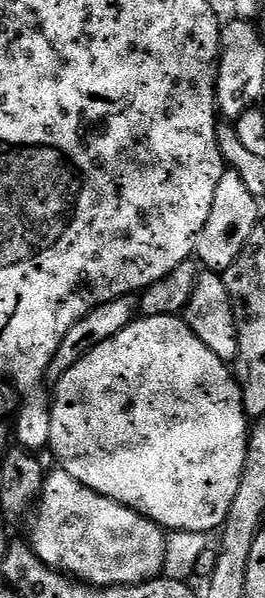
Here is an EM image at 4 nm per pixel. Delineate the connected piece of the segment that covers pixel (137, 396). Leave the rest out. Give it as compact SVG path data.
M140 316L132 321L125 331L113 335L113 339L105 339L93 351L83 354L63 377L58 378L59 390L53 393L51 403L51 444L50 452L55 452L58 468L64 469L77 483L85 483L93 491L135 510L143 517L154 521L160 529L171 533L206 533L222 530L225 519L229 515L229 507L233 507L233 499L237 499L237 487L241 487L241 475L247 458L247 438L249 436L249 418L243 410L243 390L228 362L222 361L193 331L186 320L173 317Z

